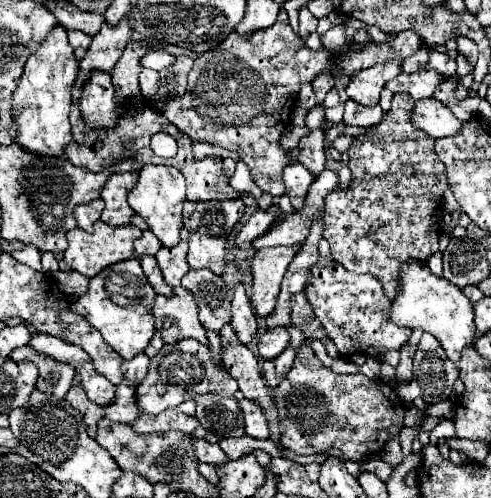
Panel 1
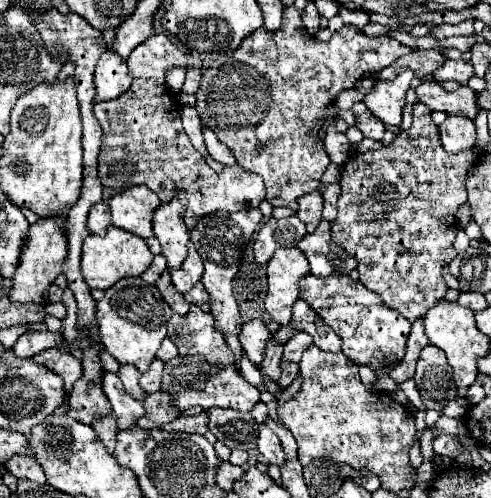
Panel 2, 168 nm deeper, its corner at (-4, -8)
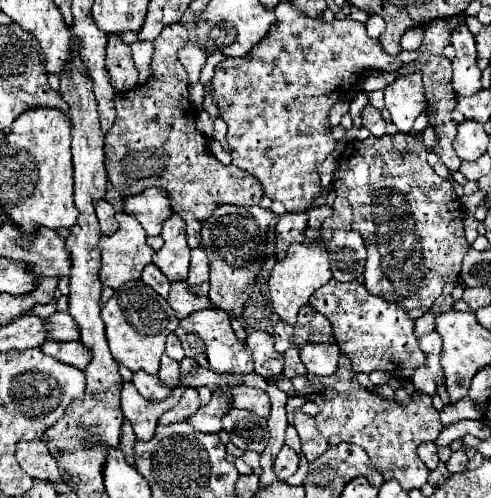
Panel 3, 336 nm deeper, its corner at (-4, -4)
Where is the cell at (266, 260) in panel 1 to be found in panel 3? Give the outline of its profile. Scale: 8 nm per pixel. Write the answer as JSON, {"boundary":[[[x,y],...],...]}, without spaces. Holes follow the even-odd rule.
{"boundary":[[[309,242],[309,244],[291,244],[289,252],[283,260],[279,260],[271,272],[269,278],[269,292],[273,300],[273,308],[279,314],[279,318],[287,324],[297,322],[297,312],[303,304],[309,302],[309,296],[327,284],[331,280],[331,266],[327,258],[327,250],[321,242]]]}

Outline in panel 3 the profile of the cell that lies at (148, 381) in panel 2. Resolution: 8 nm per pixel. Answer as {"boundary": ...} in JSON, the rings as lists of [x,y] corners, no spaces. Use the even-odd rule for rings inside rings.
{"boundary":[[[163,354],[161,356],[161,368],[159,368],[161,382],[167,384],[169,388],[175,388],[175,386],[179,386],[179,374],[181,374],[179,362],[171,360],[167,354]]]}

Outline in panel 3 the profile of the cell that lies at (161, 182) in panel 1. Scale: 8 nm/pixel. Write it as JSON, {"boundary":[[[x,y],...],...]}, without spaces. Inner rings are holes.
{"boundary":[[[173,214],[161,232],[165,244],[161,250],[155,252],[153,264],[167,276],[169,282],[187,280],[189,272],[189,246],[185,238],[185,220]]]}

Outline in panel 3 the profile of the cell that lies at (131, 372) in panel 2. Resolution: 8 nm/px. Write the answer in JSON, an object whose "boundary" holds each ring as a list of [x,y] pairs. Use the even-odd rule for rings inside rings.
{"boundary":[[[135,372],[133,384],[141,396],[145,396],[147,400],[153,400],[153,402],[165,400],[171,394],[171,388],[167,388],[157,376],[151,376],[147,372]]]}

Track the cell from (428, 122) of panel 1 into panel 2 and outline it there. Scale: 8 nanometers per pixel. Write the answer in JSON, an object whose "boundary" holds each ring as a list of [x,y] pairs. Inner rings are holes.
{"boundary":[[[447,116],[439,126],[439,140],[447,152],[461,152],[475,144],[475,124],[465,116]]]}

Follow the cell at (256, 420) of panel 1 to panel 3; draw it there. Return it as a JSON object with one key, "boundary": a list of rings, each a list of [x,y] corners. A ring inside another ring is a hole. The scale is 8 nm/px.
{"boundary":[[[283,446],[275,458],[275,474],[279,476],[279,480],[287,480],[291,474],[295,474],[297,466],[299,466],[297,452],[291,450],[289,446]]]}

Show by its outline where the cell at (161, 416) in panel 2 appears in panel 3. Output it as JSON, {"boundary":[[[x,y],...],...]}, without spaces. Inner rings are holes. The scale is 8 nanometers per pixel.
{"boundary":[[[187,388],[185,394],[183,394],[183,398],[181,398],[181,402],[175,408],[171,408],[171,410],[167,410],[163,414],[161,420],[159,420],[159,424],[167,426],[167,424],[173,424],[173,422],[183,422],[189,416],[193,416],[199,408],[201,408],[201,400],[199,400],[197,390],[195,388]]]}

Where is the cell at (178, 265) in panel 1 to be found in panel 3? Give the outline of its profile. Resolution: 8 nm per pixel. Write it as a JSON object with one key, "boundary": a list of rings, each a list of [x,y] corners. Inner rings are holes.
{"boundary":[[[197,246],[191,250],[191,268],[189,268],[189,278],[187,284],[203,284],[209,280],[209,260],[205,254],[203,246]]]}

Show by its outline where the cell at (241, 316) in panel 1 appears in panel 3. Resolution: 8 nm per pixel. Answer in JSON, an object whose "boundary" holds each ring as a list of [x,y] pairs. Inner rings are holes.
{"boundary":[[[251,332],[247,336],[247,346],[253,352],[255,374],[263,378],[271,378],[283,372],[283,354],[275,352],[273,336],[267,332]]]}

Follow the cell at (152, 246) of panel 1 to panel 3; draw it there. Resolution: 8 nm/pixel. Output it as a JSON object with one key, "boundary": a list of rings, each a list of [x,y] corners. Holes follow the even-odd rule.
{"boundary":[[[155,264],[145,266],[141,280],[143,280],[147,286],[151,286],[155,292],[159,292],[159,296],[163,296],[163,298],[167,300],[167,294],[169,294],[169,282],[167,282],[167,278],[163,276],[163,272],[159,272],[159,268],[157,268]]]}

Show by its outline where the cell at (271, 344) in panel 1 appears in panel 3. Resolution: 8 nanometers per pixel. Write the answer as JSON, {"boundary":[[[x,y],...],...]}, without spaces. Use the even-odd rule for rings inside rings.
{"boundary":[[[305,344],[299,348],[301,360],[309,374],[331,376],[335,374],[341,350],[337,344]]]}

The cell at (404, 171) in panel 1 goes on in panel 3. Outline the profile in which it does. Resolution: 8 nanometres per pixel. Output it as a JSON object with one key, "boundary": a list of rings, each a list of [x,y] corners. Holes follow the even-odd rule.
{"boundary":[[[399,132],[399,134],[385,134],[385,136],[381,136],[381,138],[371,136],[369,140],[353,140],[353,142],[347,142],[345,148],[347,148],[347,150],[343,150],[343,154],[339,156],[337,168],[335,168],[335,172],[333,172],[333,192],[335,192],[335,196],[347,198],[347,200],[351,202],[351,206],[353,206],[353,230],[361,232],[361,236],[363,236],[363,240],[365,240],[367,254],[369,254],[367,264],[365,264],[365,274],[363,274],[363,276],[365,276],[365,286],[367,286],[367,290],[369,290],[371,294],[375,294],[375,296],[379,296],[379,298],[383,298],[383,300],[387,300],[387,302],[397,304],[397,306],[403,308],[413,320],[417,320],[417,318],[421,318],[421,316],[433,306],[433,302],[435,302],[437,296],[441,294],[443,286],[445,286],[447,282],[453,282],[453,280],[459,278],[461,260],[463,260],[463,256],[465,256],[467,250],[469,250],[469,244],[467,244],[465,232],[463,232],[465,214],[461,214],[461,200],[457,198],[457,194],[455,194],[453,186],[449,184],[449,180],[439,178],[439,176],[435,174],[435,170],[427,164],[427,148],[423,146],[421,134],[411,136],[411,134]]]}

